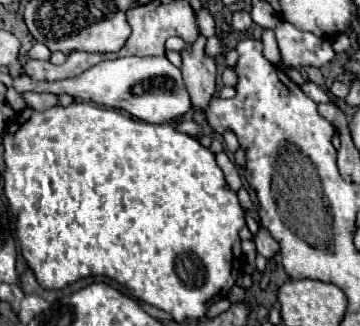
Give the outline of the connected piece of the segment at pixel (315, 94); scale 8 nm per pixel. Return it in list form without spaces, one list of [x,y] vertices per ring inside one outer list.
[[[309,81],[301,86],[301,90],[317,104],[331,102],[329,96],[323,89]]]

